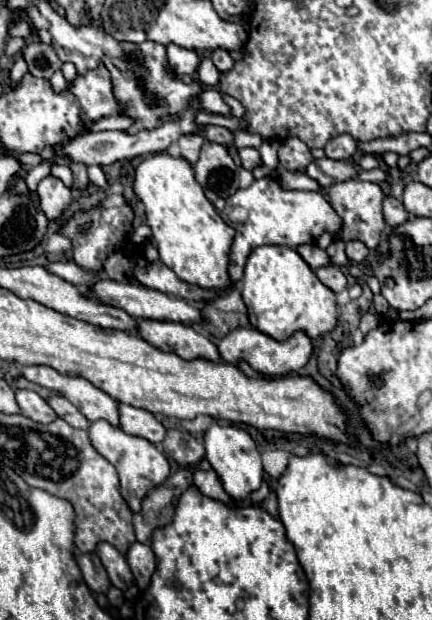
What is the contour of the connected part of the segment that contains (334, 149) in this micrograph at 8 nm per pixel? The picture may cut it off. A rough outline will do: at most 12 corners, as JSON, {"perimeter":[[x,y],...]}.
{"perimeter":[[337,135],[325,145],[325,155],[335,161],[349,161],[357,141]]}

